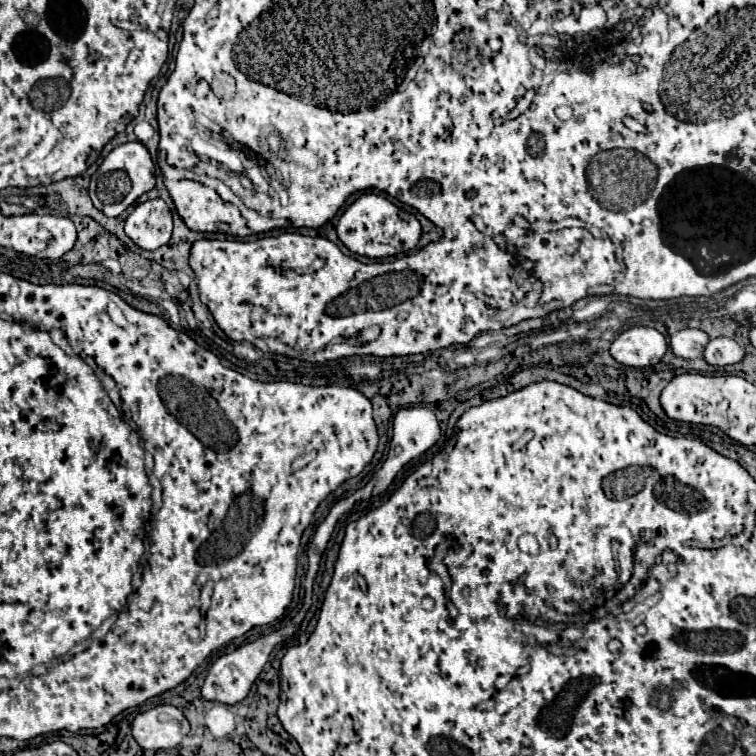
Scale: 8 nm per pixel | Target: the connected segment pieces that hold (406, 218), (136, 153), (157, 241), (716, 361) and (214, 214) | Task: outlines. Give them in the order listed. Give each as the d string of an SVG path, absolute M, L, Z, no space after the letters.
M364 193L360 195L340 217L338 225L338 239L356 255L364 255L370 259L384 259L384 257L400 257L412 251L418 245L422 235L422 227L418 219L400 207L392 205L386 197Z
M134 141L134 143L124 143L108 153L108 157L102 161L98 171L94 173L90 181L90 199L96 209L100 209L106 217L118 217L124 209L128 209L136 199L144 193L148 193L154 187L154 163L150 159L148 149Z
M162 199L144 201L128 215L124 231L138 247L154 251L170 241L172 213Z
M728 337L712 339L712 341L706 345L706 349L704 349L704 359L706 359L706 363L716 365L716 367L734 365L734 363L742 361L742 357L744 357L744 349L742 349L734 339L728 339Z
M166 181L166 189L176 205L178 215L190 231L198 233L228 233L236 237L247 237L252 234L236 205L224 203L218 195L212 195L210 187L204 187L196 181Z

